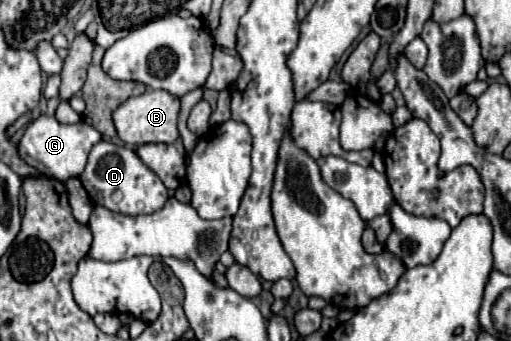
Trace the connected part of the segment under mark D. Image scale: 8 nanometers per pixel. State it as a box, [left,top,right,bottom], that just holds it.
[81,141,167,215]

